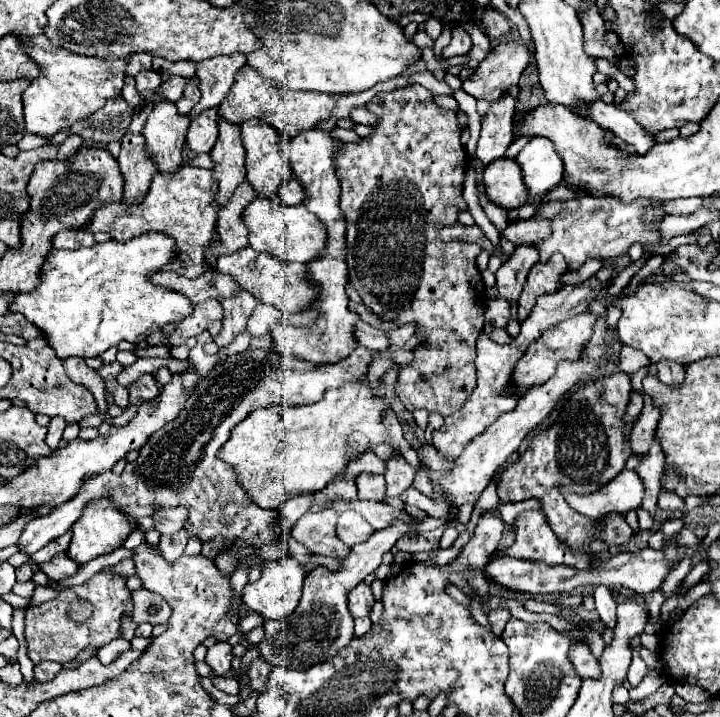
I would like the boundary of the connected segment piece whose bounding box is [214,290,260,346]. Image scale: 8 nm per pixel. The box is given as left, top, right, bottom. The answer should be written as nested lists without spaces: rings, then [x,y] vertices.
[[[240,290],[234,298],[226,298],[222,300],[224,306],[224,328],[218,336],[214,336],[214,342],[218,346],[226,346],[230,344],[240,332],[244,332],[248,318],[252,316],[254,308],[260,304],[260,300],[256,300],[250,292]]]

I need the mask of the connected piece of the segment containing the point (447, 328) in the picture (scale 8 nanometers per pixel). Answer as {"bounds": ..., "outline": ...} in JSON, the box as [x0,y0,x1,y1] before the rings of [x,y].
{"bounds":[336,84,486,416],"outline":[[[408,84],[406,88],[394,90],[394,92],[380,92],[376,94],[368,104],[368,110],[372,110],[378,118],[380,124],[374,128],[374,132],[364,138],[360,144],[344,144],[344,148],[340,150],[340,154],[336,156],[336,174],[342,186],[342,194],[340,194],[340,210],[344,214],[346,220],[346,264],[348,264],[348,272],[350,272],[350,284],[356,288],[356,292],[360,294],[362,302],[382,320],[392,320],[398,324],[408,324],[408,322],[416,322],[418,324],[418,332],[422,332],[422,328],[426,328],[426,340],[420,342],[420,346],[416,348],[414,356],[416,360],[408,366],[400,368],[400,378],[398,378],[398,386],[396,386],[396,394],[402,400],[402,404],[414,412],[414,410],[426,410],[426,412],[438,412],[442,416],[448,416],[450,412],[456,412],[466,396],[474,390],[476,384],[476,368],[474,368],[474,356],[476,356],[476,340],[482,332],[484,326],[484,312],[486,312],[486,288],[482,282],[482,276],[476,268],[476,256],[482,252],[482,248],[478,244],[470,244],[470,242],[444,242],[438,236],[438,226],[446,224],[452,226],[458,222],[460,212],[468,210],[464,198],[462,198],[462,184],[464,184],[464,174],[466,174],[466,164],[468,164],[468,154],[460,142],[460,124],[456,120],[456,114],[452,110],[446,110],[442,106],[438,106],[434,102],[434,94],[430,90],[426,90],[420,84]]]}

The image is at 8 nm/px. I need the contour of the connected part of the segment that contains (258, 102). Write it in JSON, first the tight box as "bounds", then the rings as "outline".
{"bounds":[218,66,334,138],"outline":[[[246,66],[242,72],[238,72],[238,80],[234,88],[230,88],[230,96],[226,96],[222,106],[218,106],[218,114],[234,124],[242,124],[250,118],[260,118],[262,122],[274,126],[282,136],[292,138],[294,134],[316,128],[320,122],[328,120],[332,116],[332,106],[334,100],[326,100],[326,96],[320,92],[292,92],[280,88],[256,72],[252,66]]]}

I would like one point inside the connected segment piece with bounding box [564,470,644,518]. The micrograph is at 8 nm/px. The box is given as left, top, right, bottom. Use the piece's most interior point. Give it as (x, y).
(625, 494)

